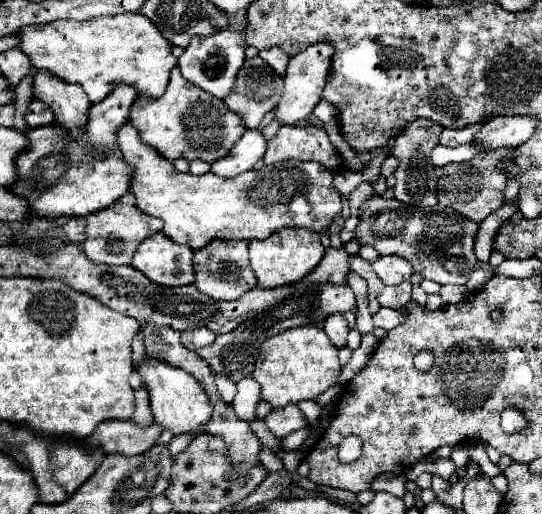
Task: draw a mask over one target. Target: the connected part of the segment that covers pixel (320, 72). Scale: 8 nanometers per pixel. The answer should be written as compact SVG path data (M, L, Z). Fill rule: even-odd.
M318 43L312 47L306 47L300 55L290 59L290 65L284 75L284 95L274 107L274 119L280 121L282 125L296 125L302 119L308 119L310 113L314 111L316 103L322 99L322 89L326 83L328 75L328 63L332 57L332 47L328 43Z

